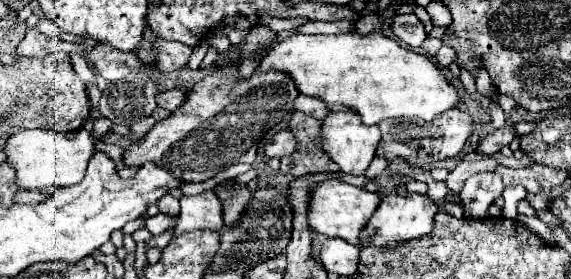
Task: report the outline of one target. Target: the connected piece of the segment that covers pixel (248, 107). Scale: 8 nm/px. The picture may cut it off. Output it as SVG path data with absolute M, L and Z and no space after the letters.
M228 64L194 84L184 106L172 112L168 120L156 122L144 138L132 142L122 152L122 162L134 168L152 162L188 182L214 178L218 172L238 162L252 164L262 142L286 128L298 94L292 78L284 72L254 70L248 80L242 80L236 68Z

